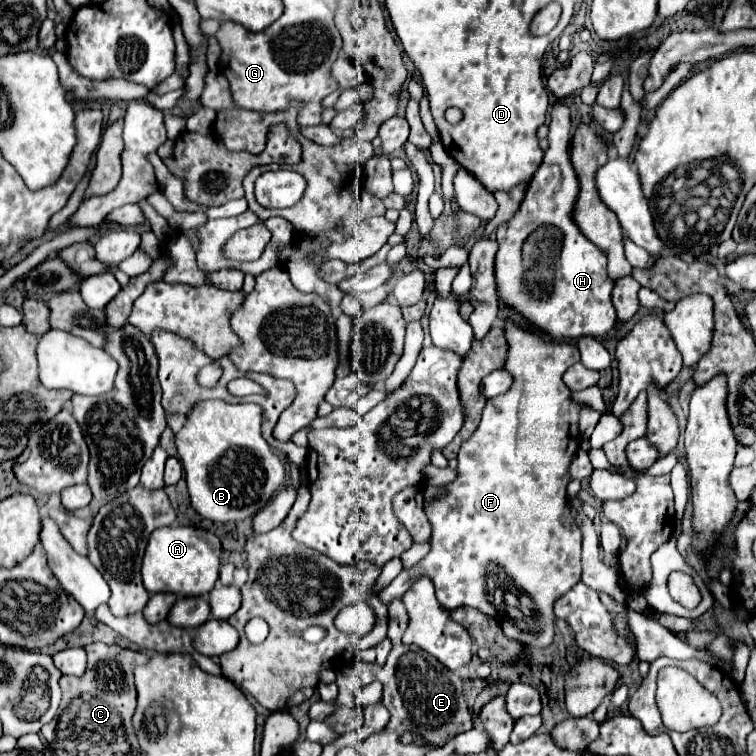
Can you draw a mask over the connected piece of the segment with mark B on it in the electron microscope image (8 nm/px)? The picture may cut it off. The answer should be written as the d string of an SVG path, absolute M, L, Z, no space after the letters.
M226 401L196 403L184 427L174 433L176 451L186 471L192 507L212 521L240 521L256 515L284 485L284 467L260 433L258 405L230 405Z

